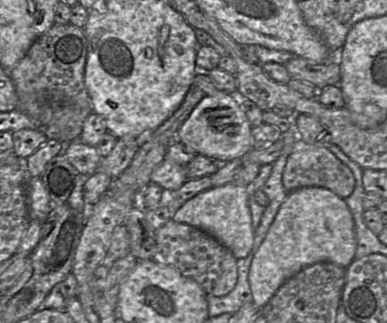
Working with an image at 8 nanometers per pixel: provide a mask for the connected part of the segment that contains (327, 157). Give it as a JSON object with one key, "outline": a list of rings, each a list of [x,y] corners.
{"outline":[[[298,137],[284,167],[282,183],[288,193],[299,188],[316,186],[329,189],[344,199],[352,193],[355,179],[350,168],[326,146],[309,144]]]}

